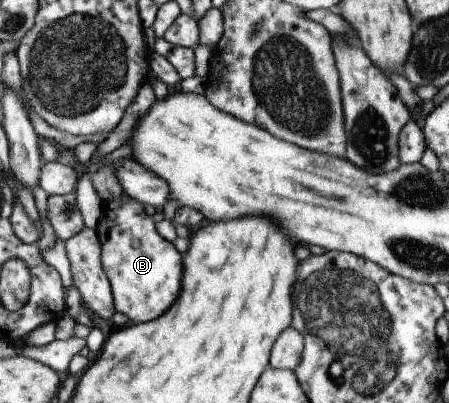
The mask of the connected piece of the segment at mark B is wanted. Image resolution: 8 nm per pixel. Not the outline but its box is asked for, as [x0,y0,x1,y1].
[94,196,181,322]

